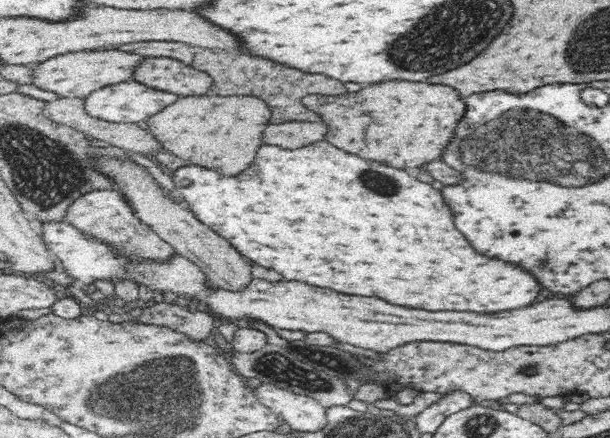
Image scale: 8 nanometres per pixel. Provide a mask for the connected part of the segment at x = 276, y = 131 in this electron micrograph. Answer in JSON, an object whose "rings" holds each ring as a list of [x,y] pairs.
{"rings":[[[285,122],[285,124],[269,124],[263,130],[263,144],[281,146],[281,148],[301,148],[303,144],[311,144],[323,140],[325,126],[321,122]]]}

